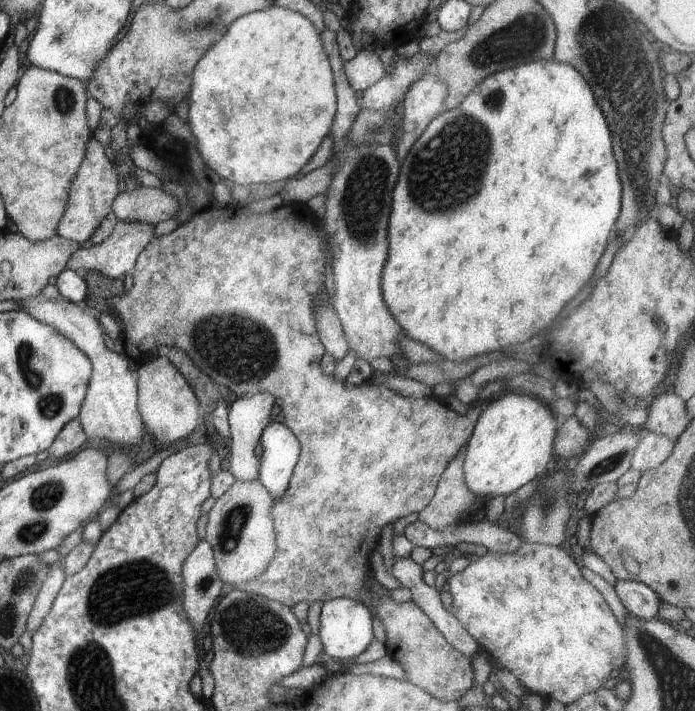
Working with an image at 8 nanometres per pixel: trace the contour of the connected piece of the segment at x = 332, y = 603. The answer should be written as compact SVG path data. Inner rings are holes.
M340 597L325 602L319 616L323 651L335 659L350 660L358 656L375 639L372 618L371 610L362 601Z

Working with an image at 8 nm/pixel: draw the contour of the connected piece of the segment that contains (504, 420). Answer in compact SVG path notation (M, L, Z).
M511 391L509 394L502 396L502 398L498 398L498 400L492 400L488 408L481 413L480 418L477 420L476 426L474 427L472 436L465 446L465 461L463 466L463 473L465 476L462 478L462 485L468 485L471 493L477 494L482 502L487 502L488 500L492 500L492 498L496 498L496 496L510 495L534 478L540 475L542 476L546 472L546 464L550 462L550 458L552 458L552 454L554 453L553 448L559 420L559 417L551 411L549 404L541 401L539 397L533 397L532 395L527 394L514 394L514 391Z

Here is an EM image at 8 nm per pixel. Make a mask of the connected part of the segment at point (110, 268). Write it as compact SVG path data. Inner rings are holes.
M118 221L114 227L113 233L103 240L96 243L91 248L79 248L67 262L67 268L73 271L78 268L86 268L88 271L96 271L111 279L124 277L128 273L132 273L135 267L138 255L147 244L154 238L154 225L146 223L127 223L126 221Z

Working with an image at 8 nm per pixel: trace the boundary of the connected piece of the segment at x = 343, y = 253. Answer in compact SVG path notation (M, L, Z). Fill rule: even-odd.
M327 27L321 32L321 39L324 50L329 56L329 61L333 70L333 79L337 92L337 111L331 126L331 132L328 136L333 138L333 154L331 159L337 164L330 188L325 194L326 212L320 224L326 233L334 236L333 249L333 274L334 274L334 304L333 307L339 314L344 332L346 333L349 348L356 351L359 358L370 363L375 358L390 358L397 354L402 356L398 340L406 336L399 322L392 316L389 308L386 306L382 296L382 269L388 258L388 222L392 208L393 190L396 186L401 161L396 158L391 145L380 144L362 144L354 143L347 138L347 132L351 124L356 120L361 106L356 99L356 92L348 82L344 61L338 51L338 42L336 33Z

